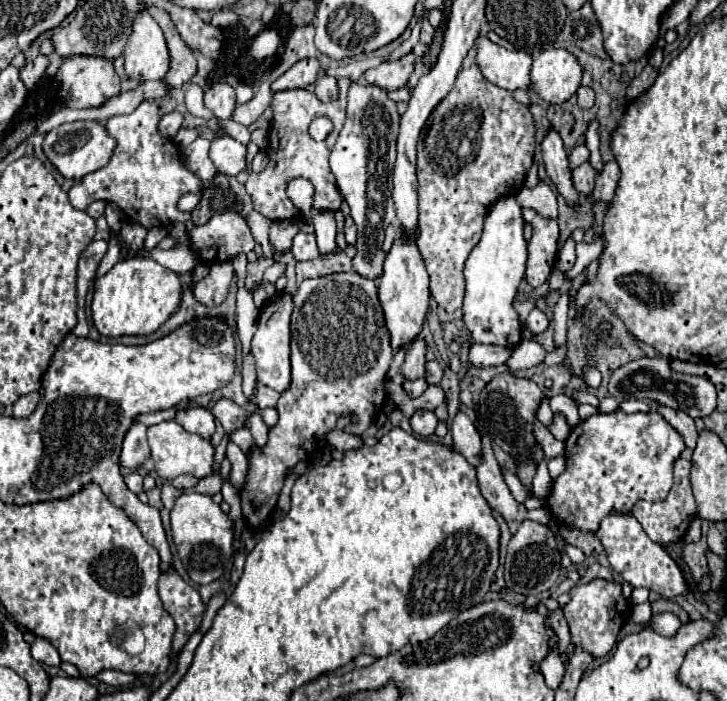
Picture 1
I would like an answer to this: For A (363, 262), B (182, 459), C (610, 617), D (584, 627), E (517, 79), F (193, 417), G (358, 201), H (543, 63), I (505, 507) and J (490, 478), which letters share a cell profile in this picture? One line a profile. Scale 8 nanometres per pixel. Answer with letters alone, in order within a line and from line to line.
A G
B
C D
E
F
H
I J

